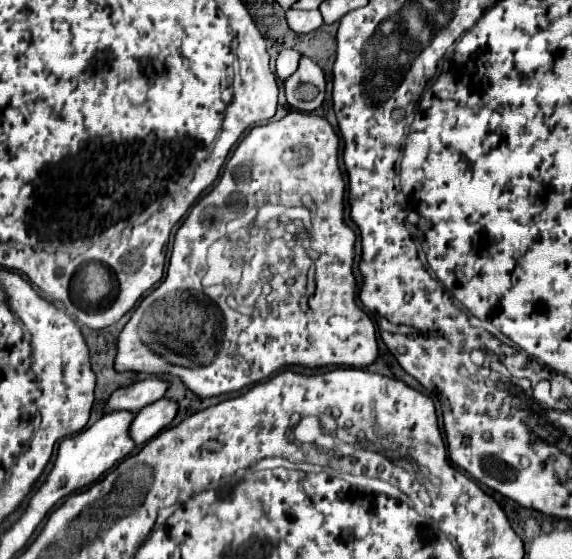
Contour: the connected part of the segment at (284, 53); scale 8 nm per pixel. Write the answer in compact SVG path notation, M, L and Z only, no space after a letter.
M281 50L279 56L277 56L277 62L275 62L277 76L281 80L289 78L299 68L299 58L301 58L301 54L295 52L295 50Z

